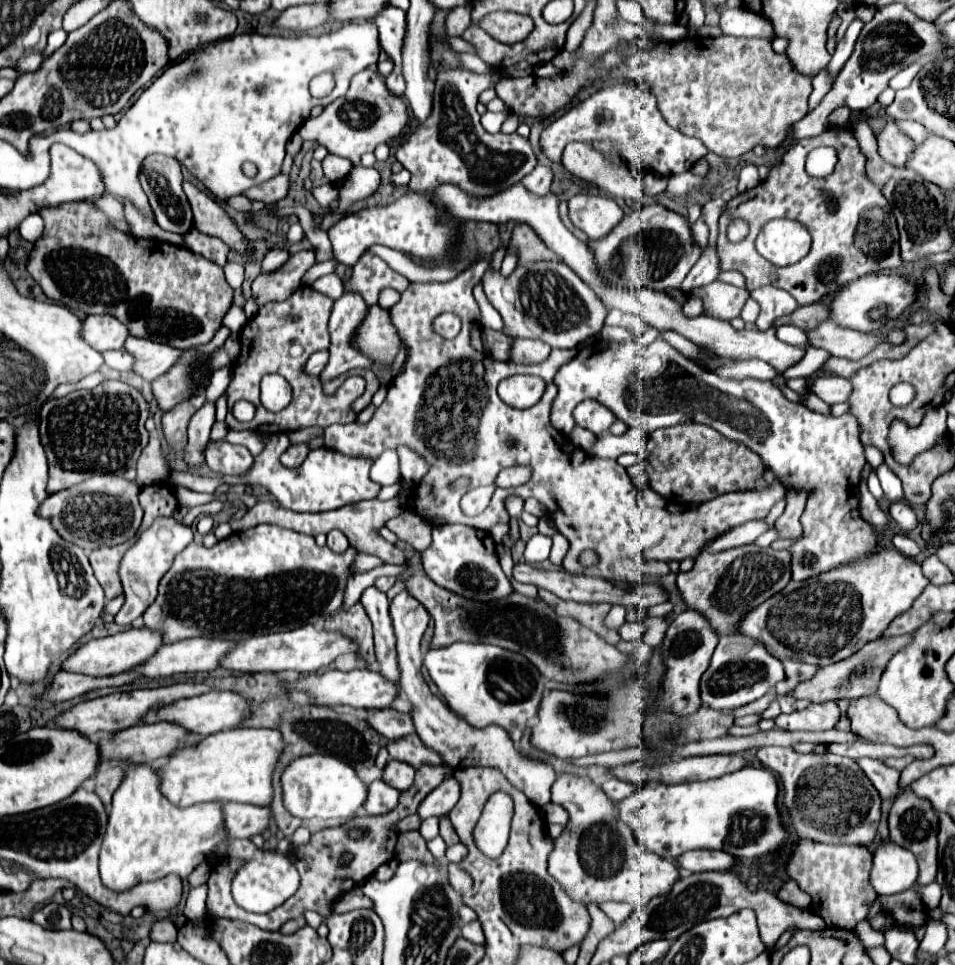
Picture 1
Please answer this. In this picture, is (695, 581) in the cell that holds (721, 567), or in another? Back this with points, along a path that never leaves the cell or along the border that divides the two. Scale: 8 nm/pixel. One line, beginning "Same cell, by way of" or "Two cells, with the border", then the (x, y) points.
Same cell, by way of (710, 582)

